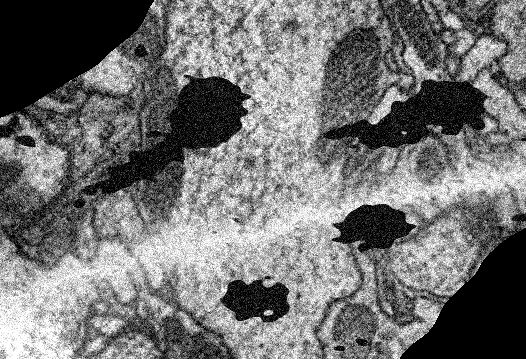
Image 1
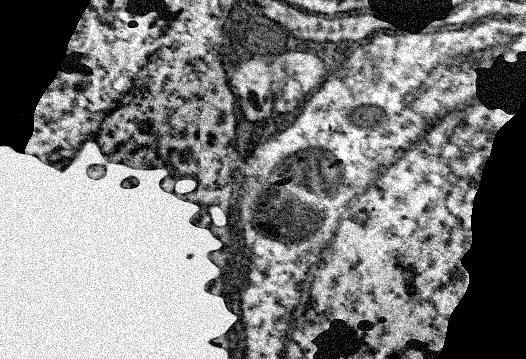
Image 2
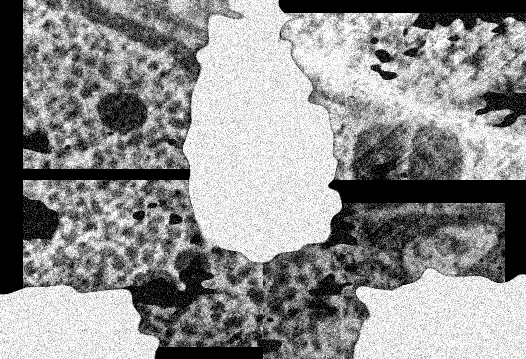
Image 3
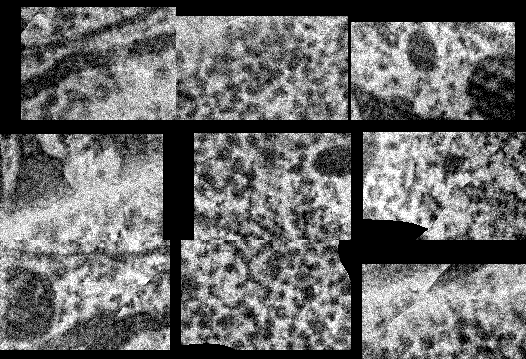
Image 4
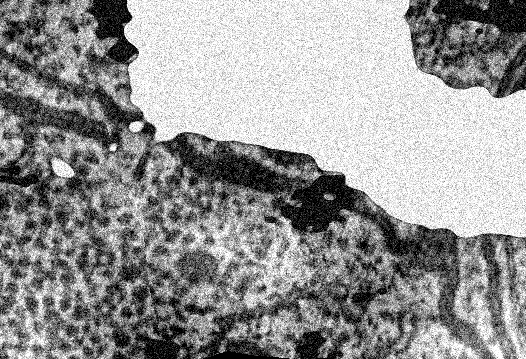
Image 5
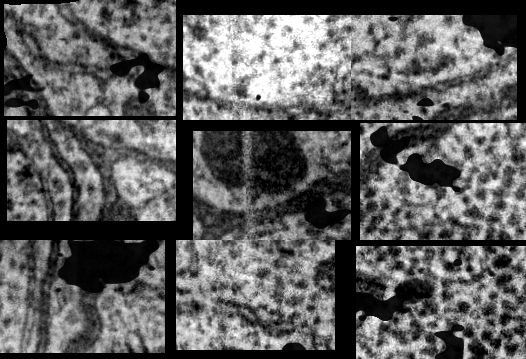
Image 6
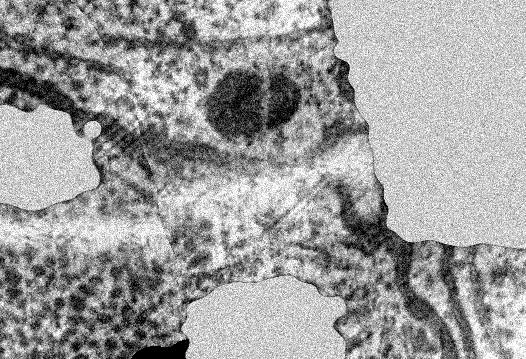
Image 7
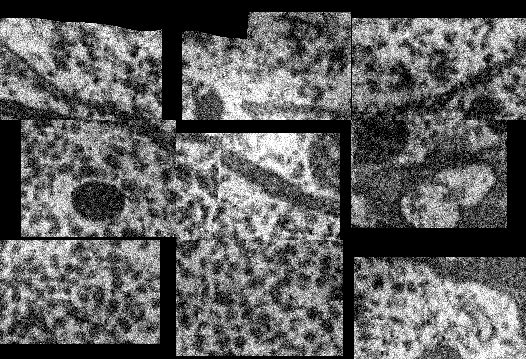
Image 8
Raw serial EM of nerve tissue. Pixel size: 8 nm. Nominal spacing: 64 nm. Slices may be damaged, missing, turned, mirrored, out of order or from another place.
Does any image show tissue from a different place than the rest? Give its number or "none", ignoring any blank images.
1

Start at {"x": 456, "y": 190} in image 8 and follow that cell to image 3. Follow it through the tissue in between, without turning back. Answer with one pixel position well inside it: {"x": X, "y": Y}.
{"x": 475, "y": 243}

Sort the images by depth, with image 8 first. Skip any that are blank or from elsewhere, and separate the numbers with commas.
8, 3, 4, 2, 6, 5, 7

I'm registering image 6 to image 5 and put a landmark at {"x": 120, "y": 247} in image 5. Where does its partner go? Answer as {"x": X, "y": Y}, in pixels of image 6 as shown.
{"x": 452, "y": 228}

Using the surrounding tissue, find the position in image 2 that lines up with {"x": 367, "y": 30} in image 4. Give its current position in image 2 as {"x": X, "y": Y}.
{"x": 420, "y": 76}

